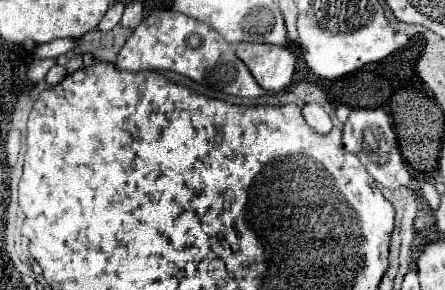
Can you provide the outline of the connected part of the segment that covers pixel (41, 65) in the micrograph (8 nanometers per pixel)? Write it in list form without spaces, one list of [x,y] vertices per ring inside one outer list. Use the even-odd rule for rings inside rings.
[[[35,59],[31,65],[29,65],[29,79],[33,83],[39,83],[45,79],[47,71],[55,65],[55,59]]]

